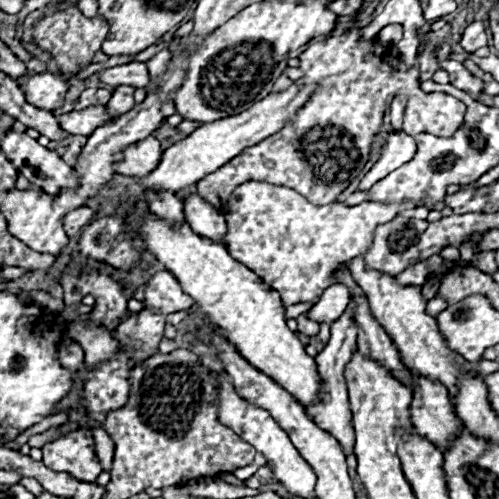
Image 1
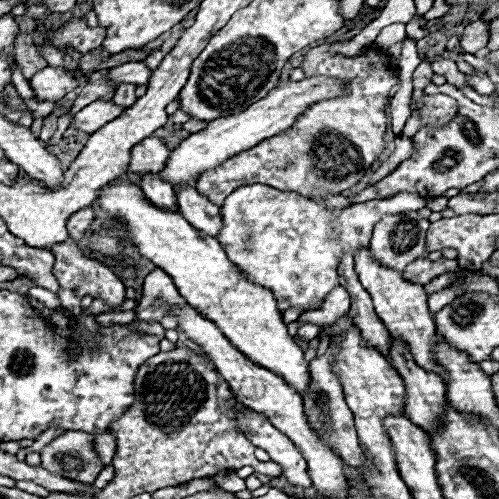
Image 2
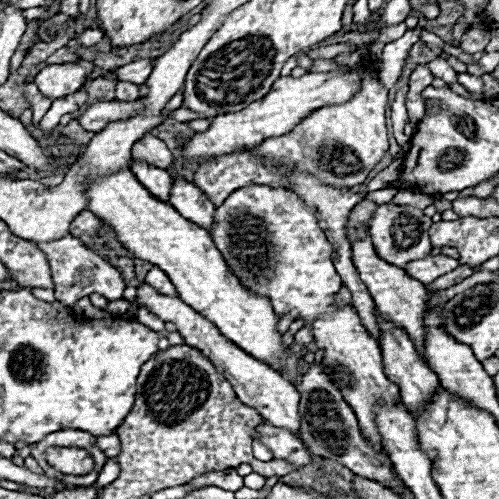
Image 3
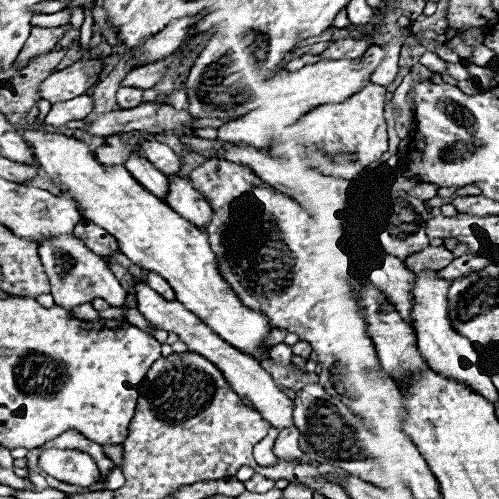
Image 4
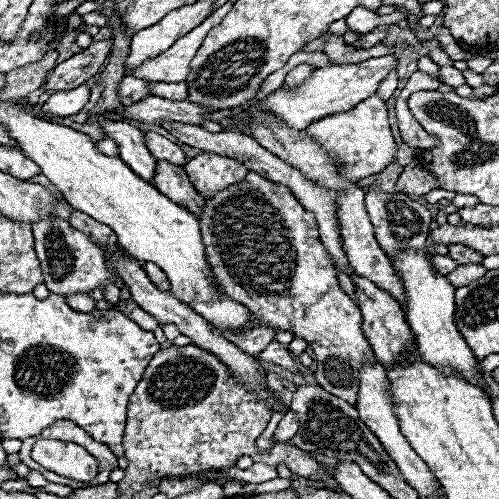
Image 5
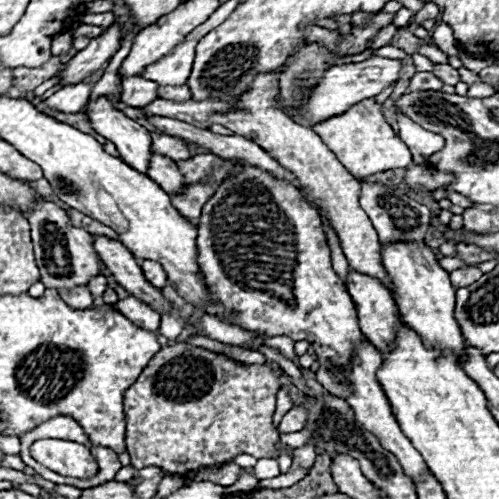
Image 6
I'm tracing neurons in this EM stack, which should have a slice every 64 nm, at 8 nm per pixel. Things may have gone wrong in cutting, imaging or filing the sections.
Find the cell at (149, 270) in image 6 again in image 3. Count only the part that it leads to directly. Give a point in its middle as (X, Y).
(161, 283)

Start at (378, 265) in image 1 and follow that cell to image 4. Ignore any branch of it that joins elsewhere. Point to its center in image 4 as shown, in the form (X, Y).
(398, 220)

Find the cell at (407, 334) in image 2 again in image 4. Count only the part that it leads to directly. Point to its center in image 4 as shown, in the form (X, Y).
(388, 274)

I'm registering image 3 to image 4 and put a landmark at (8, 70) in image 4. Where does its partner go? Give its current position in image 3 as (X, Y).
(6, 63)

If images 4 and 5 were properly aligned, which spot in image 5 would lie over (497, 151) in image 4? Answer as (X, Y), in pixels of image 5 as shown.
(498, 158)

